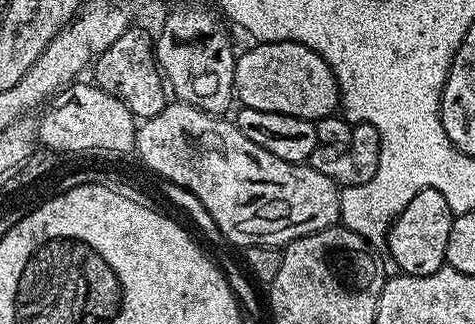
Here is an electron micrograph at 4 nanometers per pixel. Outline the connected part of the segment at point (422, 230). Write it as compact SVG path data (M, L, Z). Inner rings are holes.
M435 189L420 191L400 211L400 215L390 224L390 236L388 238L388 250L390 257L399 274L408 277L420 275L432 275L437 269L446 265L446 248L448 247L448 231L452 227L455 214L450 212L448 199Z

